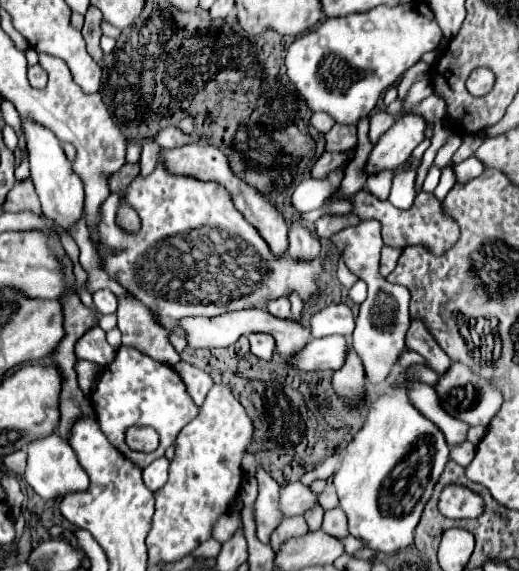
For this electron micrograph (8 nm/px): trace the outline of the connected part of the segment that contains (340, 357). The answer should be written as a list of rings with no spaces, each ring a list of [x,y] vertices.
[[[322,337],[310,339],[310,343],[290,359],[300,371],[338,371],[350,349],[348,337]]]

